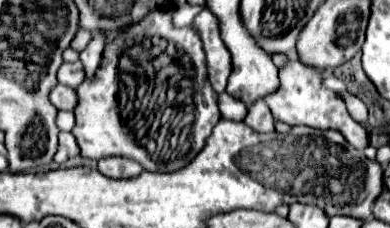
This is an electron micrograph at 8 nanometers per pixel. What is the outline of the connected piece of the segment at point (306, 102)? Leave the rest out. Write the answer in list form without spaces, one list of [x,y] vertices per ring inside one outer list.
[[[291,57],[283,67],[279,67],[279,87],[265,95],[263,101],[269,105],[273,117],[277,121],[283,121],[287,125],[307,125],[313,129],[333,129],[339,131],[349,145],[355,149],[365,149],[367,147],[367,131],[363,125],[351,119],[351,115],[345,109],[345,101],[323,87],[323,69],[311,67],[297,57]]]

